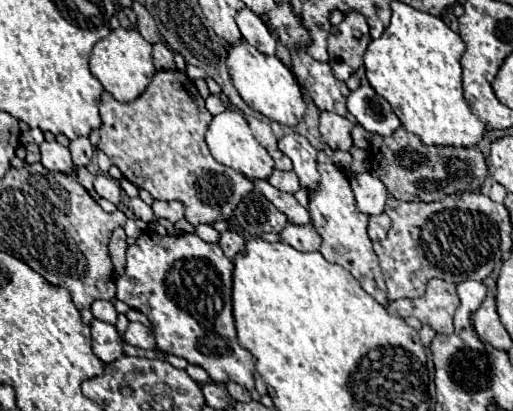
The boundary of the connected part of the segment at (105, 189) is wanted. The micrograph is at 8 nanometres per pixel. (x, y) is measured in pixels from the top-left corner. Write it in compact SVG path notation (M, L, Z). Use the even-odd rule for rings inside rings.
M98 175L96 181L94 181L94 189L96 189L96 193L98 193L100 197L108 199L110 203L114 203L114 205L120 203L120 191L122 191L122 189L120 189L118 181L114 181L114 179L106 177L106 175Z

